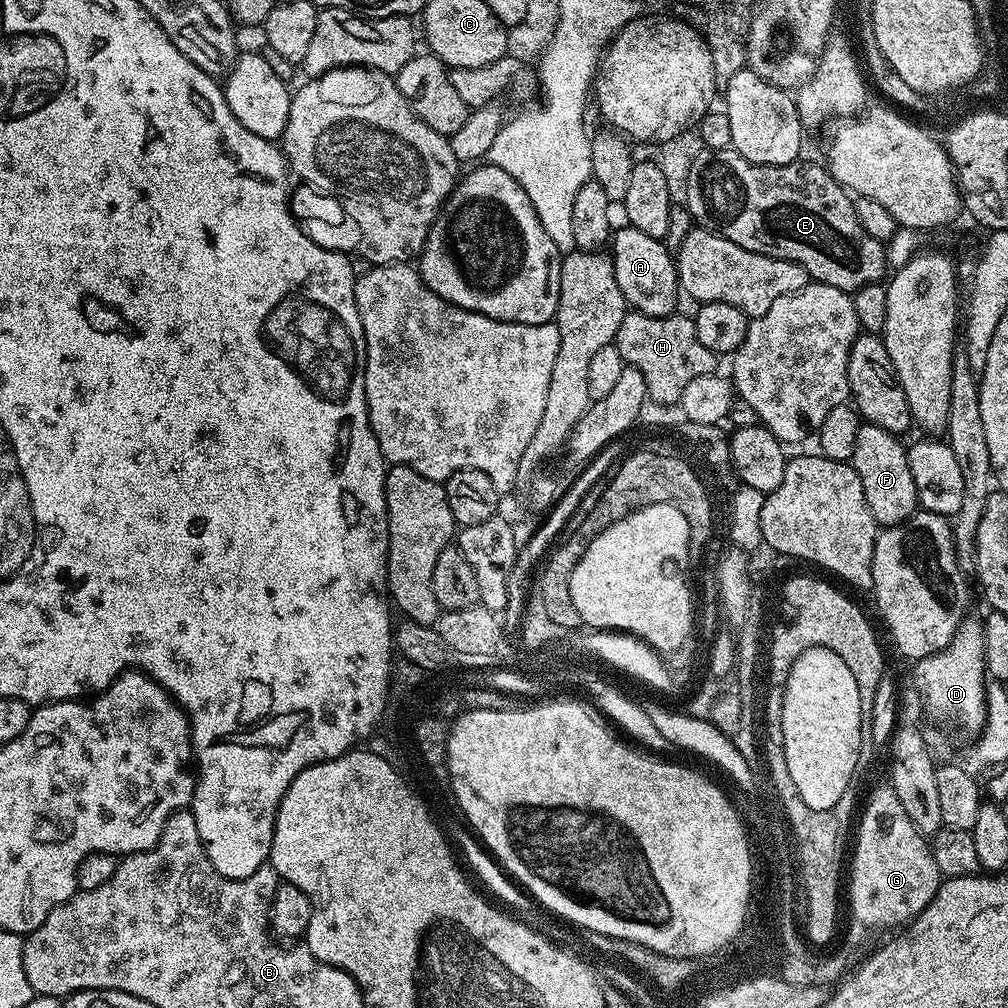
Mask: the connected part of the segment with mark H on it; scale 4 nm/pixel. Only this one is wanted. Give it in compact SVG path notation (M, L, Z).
M635 310L629 311L622 326L618 326L614 341L621 361L627 367L642 370L649 394L659 397L659 400L674 400L676 396L682 396L684 387L693 378L711 376L717 371L717 353L706 350L706 346L698 342L692 316L680 315L647 316Z

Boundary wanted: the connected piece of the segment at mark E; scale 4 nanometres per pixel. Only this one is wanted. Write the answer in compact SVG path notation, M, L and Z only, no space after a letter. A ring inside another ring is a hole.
M731 147L718 149L716 151L700 150L697 151L696 156L692 160L688 183L683 185L682 192L684 192L685 198L683 197L683 199L686 201L688 213L690 213L693 221L695 221L697 225L714 232L719 232L721 236L730 238L730 242L734 242L738 246L742 246L751 252L766 254L770 258L782 258L790 262L798 262L798 266L805 268L808 271L809 277L811 277L815 283L838 286L838 290L851 294L867 284L881 283L881 281L885 279L886 273L889 271L890 267L887 262L885 245L878 238L870 238L870 234L866 234L862 230L862 222L858 222L858 214L856 213L853 197L850 195L848 189L843 188L843 186L828 173L828 169L823 163L815 164L812 160L801 158L795 160L792 164L766 166L765 164L750 163L746 158L742 158L742 154L738 154Z

